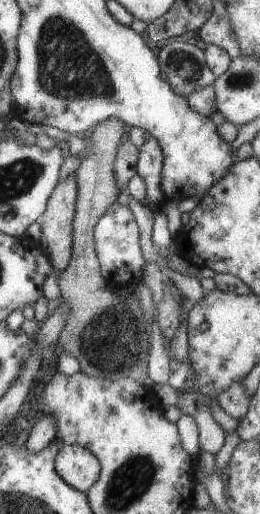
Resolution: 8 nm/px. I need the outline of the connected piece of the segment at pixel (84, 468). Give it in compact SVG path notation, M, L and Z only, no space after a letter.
M63 445L57 453L55 468L69 486L87 493L97 482L101 465L97 457L79 445Z

